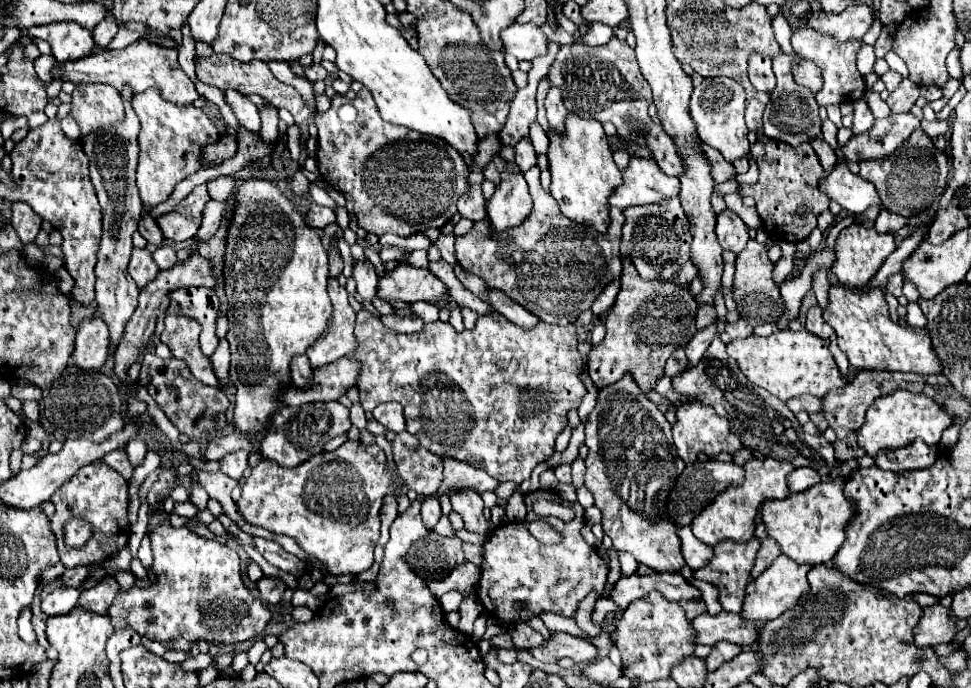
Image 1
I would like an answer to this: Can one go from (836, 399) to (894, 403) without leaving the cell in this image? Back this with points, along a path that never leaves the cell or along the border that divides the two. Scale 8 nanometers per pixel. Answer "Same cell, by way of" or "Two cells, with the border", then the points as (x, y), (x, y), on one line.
Two cells, with the border (856, 433), (865, 423), (867, 410), (875, 403), (877, 398), (899, 390), (917, 394), (923, 393)

